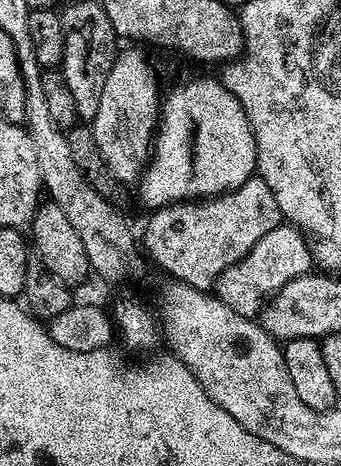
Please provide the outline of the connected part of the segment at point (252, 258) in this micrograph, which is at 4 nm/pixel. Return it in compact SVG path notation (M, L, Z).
M284 223L267 232L238 265L230 265L216 282L214 291L236 314L255 318L270 296L292 279L307 274L313 263L311 246L305 234L297 226Z

